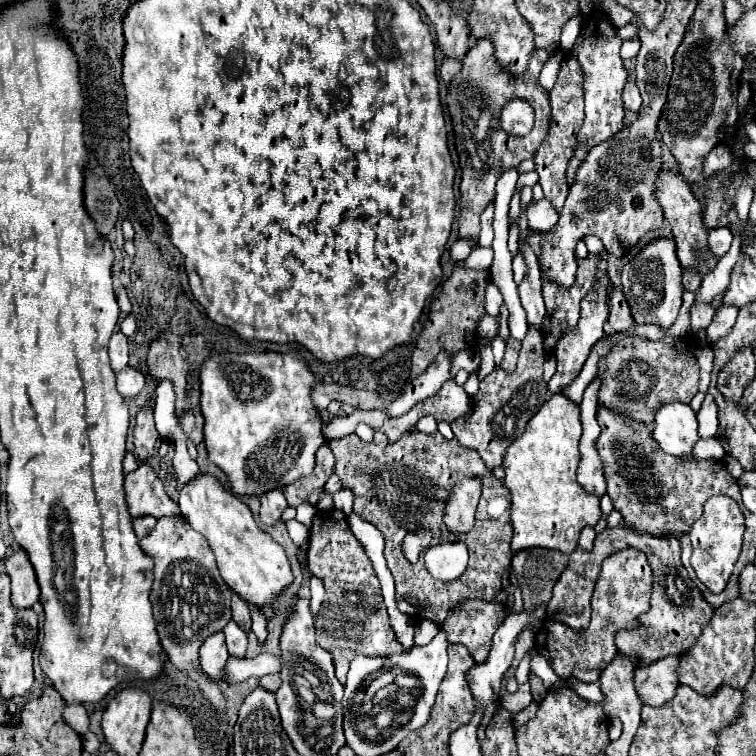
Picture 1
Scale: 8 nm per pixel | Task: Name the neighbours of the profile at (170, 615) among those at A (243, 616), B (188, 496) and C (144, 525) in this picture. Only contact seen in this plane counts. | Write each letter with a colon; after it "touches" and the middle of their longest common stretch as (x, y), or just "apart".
A: touches (230, 607)
B: touches (211, 552)
C: touches (149, 531)

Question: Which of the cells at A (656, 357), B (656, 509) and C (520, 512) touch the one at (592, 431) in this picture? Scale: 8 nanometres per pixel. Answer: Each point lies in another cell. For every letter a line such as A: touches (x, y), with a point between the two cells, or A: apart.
A: touches (596, 390)
B: touches (598, 449)
C: touches (580, 458)

